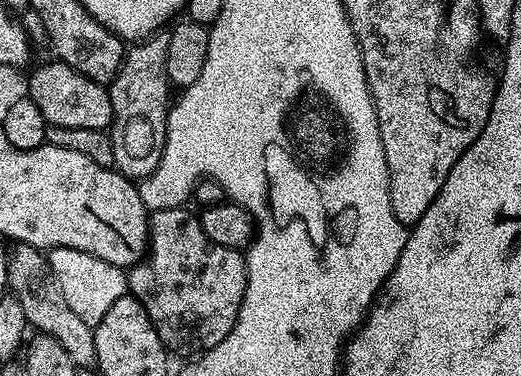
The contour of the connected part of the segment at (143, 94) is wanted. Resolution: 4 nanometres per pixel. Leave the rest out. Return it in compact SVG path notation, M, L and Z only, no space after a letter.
M161 31L137 41L125 52L118 75L107 86L112 104L110 136L114 147L114 166L129 179L149 177L162 159L166 147L168 122L168 89L170 82L166 71L168 33Z

